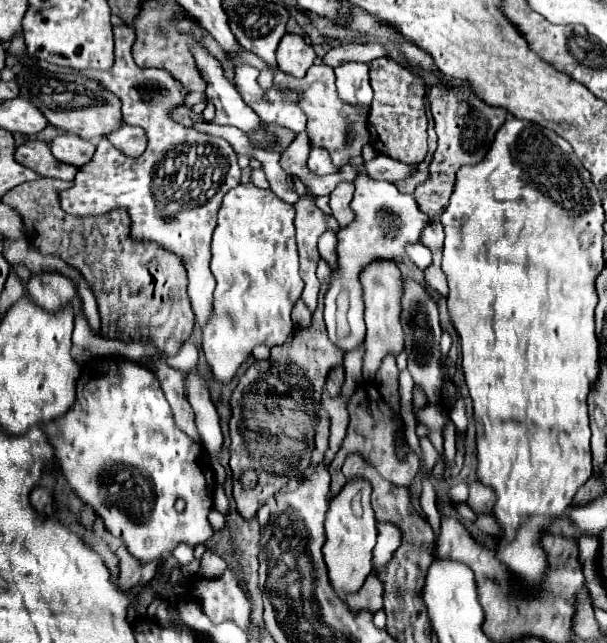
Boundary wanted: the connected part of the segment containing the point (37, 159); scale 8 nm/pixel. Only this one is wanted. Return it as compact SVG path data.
M30 139L24 145L16 149L16 161L24 167L30 167L32 171L40 173L42 177L54 177L62 181L72 181L76 177L74 165L66 165L62 161L56 161L50 153L48 143L40 139Z

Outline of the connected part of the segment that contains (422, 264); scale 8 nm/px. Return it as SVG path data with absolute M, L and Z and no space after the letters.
M416 243L416 245L408 247L408 255L410 255L412 263L414 263L420 271L424 271L424 269L432 263L432 253L430 253L430 249L428 249L426 245L422 245L422 243Z

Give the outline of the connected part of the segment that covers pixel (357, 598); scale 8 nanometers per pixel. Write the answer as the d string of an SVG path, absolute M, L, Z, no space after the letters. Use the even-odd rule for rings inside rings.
M370 575L358 593L346 597L346 605L354 615L360 611L376 613L382 609L382 581L376 575Z

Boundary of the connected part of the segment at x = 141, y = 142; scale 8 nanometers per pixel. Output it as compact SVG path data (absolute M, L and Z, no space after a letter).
M122 125L118 131L108 135L110 143L124 151L130 157L138 157L146 149L146 133L142 127L132 127L132 125Z

